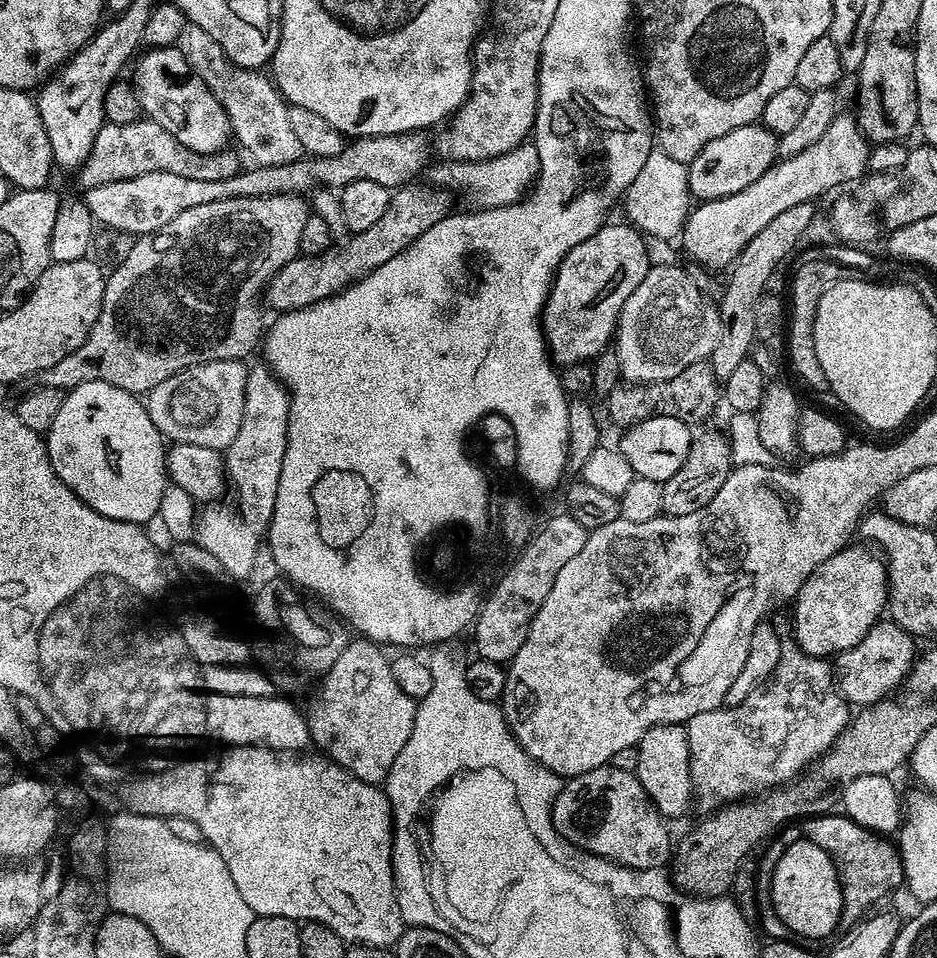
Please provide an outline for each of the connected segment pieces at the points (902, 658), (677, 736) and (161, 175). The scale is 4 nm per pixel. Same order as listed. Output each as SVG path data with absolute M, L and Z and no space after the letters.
M891 618L877 620L873 628L850 650L839 653L834 660L836 687L841 696L852 706L877 704L895 690L898 684L907 681L912 665L917 659L917 641Z
M659 724L644 732L644 737L636 745L638 766L636 777L642 782L646 794L665 818L684 816L688 807L694 804L694 789L690 774L690 750L688 730L684 724Z
M308 156L284 165L261 166L256 164L252 166L252 170L241 169L224 179L194 179L186 178L185 175L174 174L173 171L150 171L132 179L104 183L98 187L87 189L84 194L84 201L88 209L91 210L93 219L99 225L102 223L116 230L124 230L130 233L130 236L141 236L158 231L162 226L166 226L166 223L173 221L178 214L182 214L182 211L190 210L191 207L206 205L209 202L220 202L225 201L226 198L234 197L304 196L311 187L314 188L317 185L317 178L314 173L316 161L316 157Z

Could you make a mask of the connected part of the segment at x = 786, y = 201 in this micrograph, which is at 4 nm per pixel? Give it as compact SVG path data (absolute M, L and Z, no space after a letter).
M837 114L824 135L812 146L773 164L766 170L766 174L762 174L762 178L758 178L758 182L750 182L746 190L738 190L738 194L730 194L717 200L697 203L689 211L684 231L678 237L679 243L684 243L683 255L688 255L687 259L691 263L701 264L709 270L727 269L747 243L778 214L799 204L815 201L815 196L820 196L839 184L851 185L859 181L869 171L869 151L870 141L857 117L852 114Z

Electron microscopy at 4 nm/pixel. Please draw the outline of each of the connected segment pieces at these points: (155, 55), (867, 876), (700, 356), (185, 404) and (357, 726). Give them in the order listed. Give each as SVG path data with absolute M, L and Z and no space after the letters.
M176 46L149 47L147 51L144 57L141 55L135 61L136 73L130 76L143 115L158 122L158 126L166 129L179 144L192 152L225 151L230 143L227 114L214 94L195 75L185 53Z
M841 813L815 816L801 821L801 835L826 850L832 859L843 894L843 910L838 926L841 931L848 932L861 923L874 902L896 886L903 885L904 868L899 849L893 841L887 842L889 839L881 833L874 833Z
M658 265L656 267L649 267L646 278L642 278L642 282L638 282L638 290L634 290L634 294L630 294L630 298L626 298L626 306L622 306L622 310L620 311L620 323L617 324L614 333L614 347L618 354L621 377L629 384L652 384L655 380L674 378L674 374L680 374L682 370L686 370L686 366L690 366L694 362L708 360L712 355L714 346L718 342L721 323L722 313L719 307L717 307L711 299L708 299L706 294L702 294L701 291L698 290L683 267L677 265Z
M211 360L175 372L147 393L146 407L160 435L175 443L227 450L242 426L248 368L244 360Z
M363 638L353 639L342 650L342 654L338 654L328 665L326 671L319 677L320 689L316 692L316 701L312 704L312 716L307 717L308 733L312 736L312 742L328 756L335 764L342 766L350 774L357 776L362 782L367 784L383 785L387 781L390 774L390 766L394 766L394 758L398 758L398 754L402 754L402 746L406 746L406 742L410 738L410 734L414 730L414 718L416 717L417 701L410 699L406 694L402 694L402 686L398 686L398 682L394 682L394 674L392 673L392 665L389 657L384 657L385 649L381 645Z

